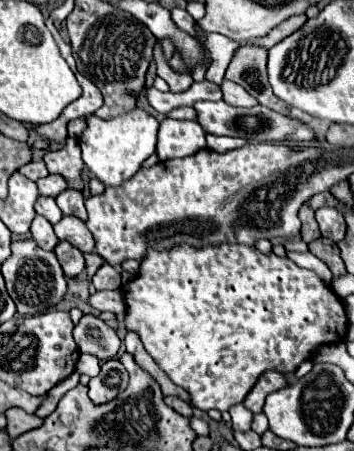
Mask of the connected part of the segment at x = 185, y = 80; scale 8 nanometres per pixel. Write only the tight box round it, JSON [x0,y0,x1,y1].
[155,43,194,93]

